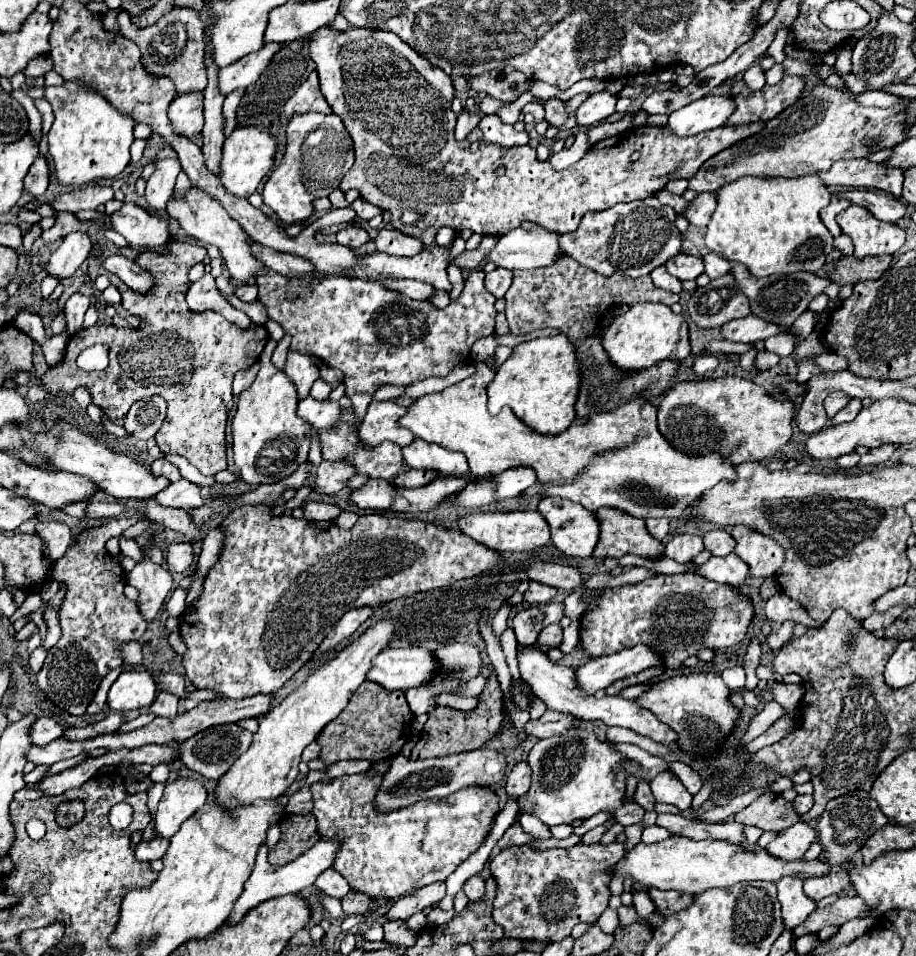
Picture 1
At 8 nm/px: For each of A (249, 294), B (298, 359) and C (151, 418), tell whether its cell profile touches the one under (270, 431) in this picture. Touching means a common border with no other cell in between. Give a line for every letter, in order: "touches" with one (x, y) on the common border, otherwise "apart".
A: apart
B: touches (292, 383)
C: apart

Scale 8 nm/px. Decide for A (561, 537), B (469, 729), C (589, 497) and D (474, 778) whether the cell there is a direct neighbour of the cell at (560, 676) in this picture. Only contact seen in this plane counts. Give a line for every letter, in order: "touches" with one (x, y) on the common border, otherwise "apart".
A: apart
B: apart
C: apart
D: apart

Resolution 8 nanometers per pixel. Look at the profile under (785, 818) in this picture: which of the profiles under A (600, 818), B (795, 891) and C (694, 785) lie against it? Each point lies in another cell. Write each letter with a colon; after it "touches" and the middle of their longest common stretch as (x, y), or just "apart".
A: apart
B: apart
C: apart

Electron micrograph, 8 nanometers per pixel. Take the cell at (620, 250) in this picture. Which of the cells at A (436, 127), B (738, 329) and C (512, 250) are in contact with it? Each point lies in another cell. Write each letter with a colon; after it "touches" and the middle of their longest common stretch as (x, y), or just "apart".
A: touches (603, 210)
B: apart
C: touches (558, 244)

